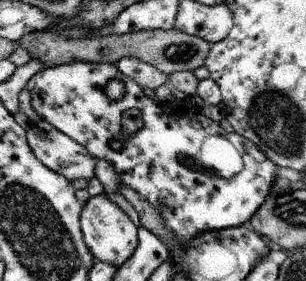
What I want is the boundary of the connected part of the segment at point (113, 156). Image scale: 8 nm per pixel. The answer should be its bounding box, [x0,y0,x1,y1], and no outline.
[26,61,278,248]

